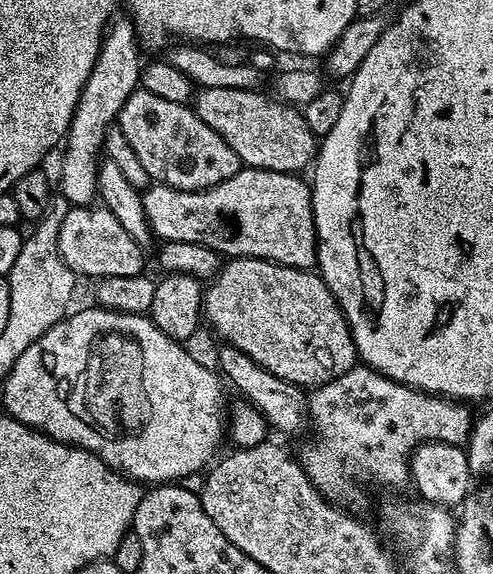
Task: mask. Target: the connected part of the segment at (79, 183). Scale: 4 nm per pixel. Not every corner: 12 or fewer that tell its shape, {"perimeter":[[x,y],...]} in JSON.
{"perimeter":[[118,17],[63,139],[59,194],[98,197],[105,137],[139,89],[137,31]]}

